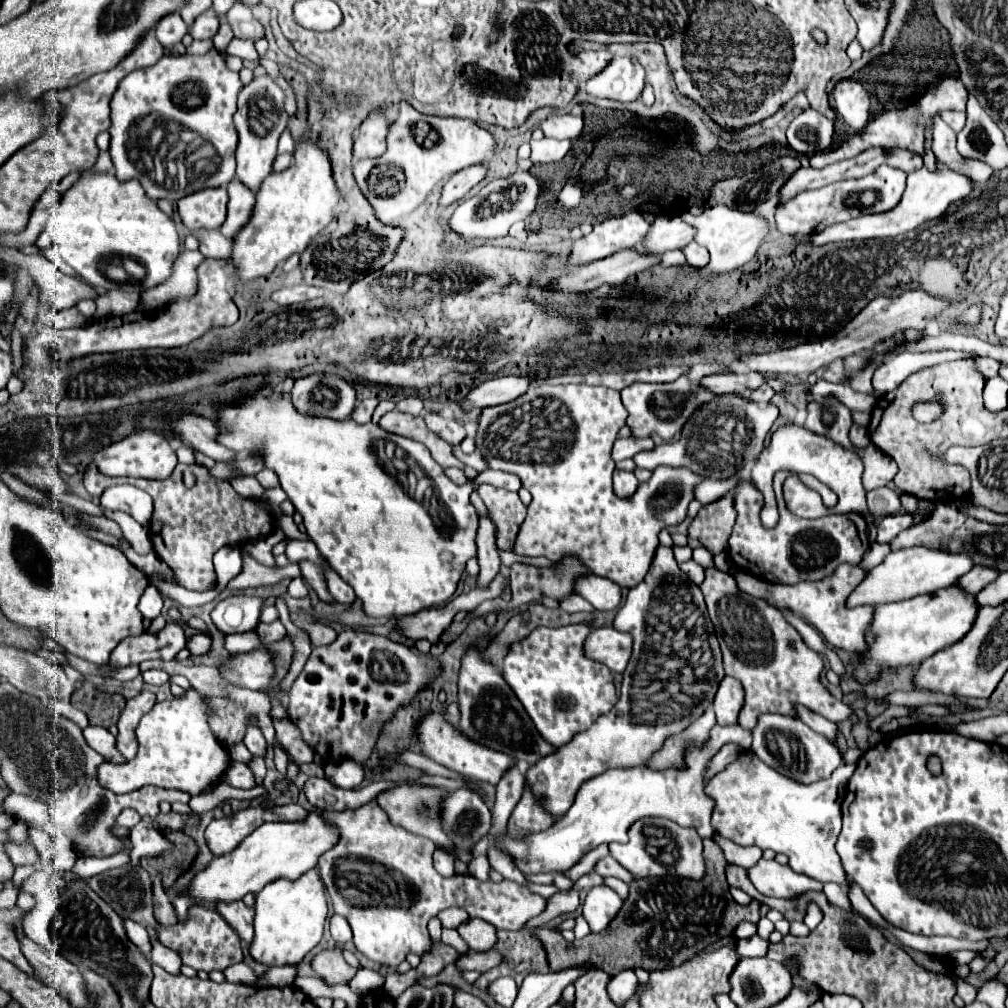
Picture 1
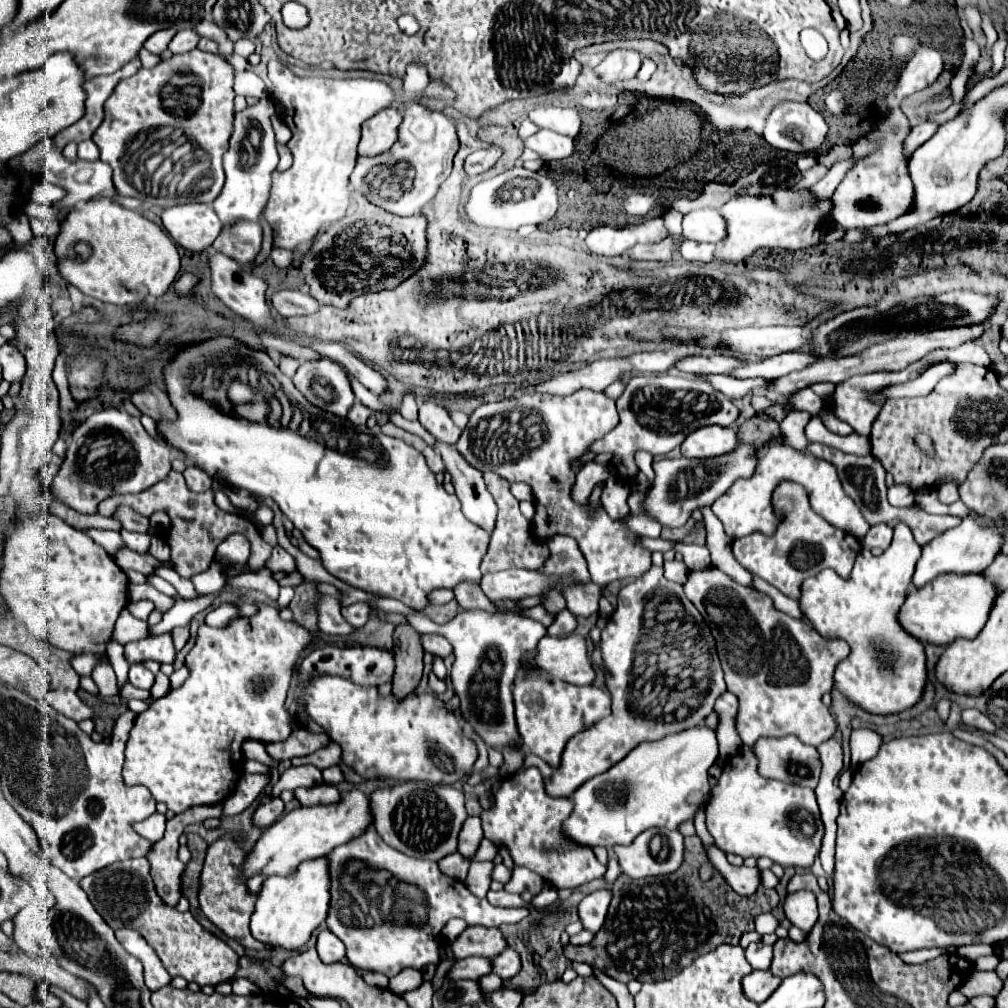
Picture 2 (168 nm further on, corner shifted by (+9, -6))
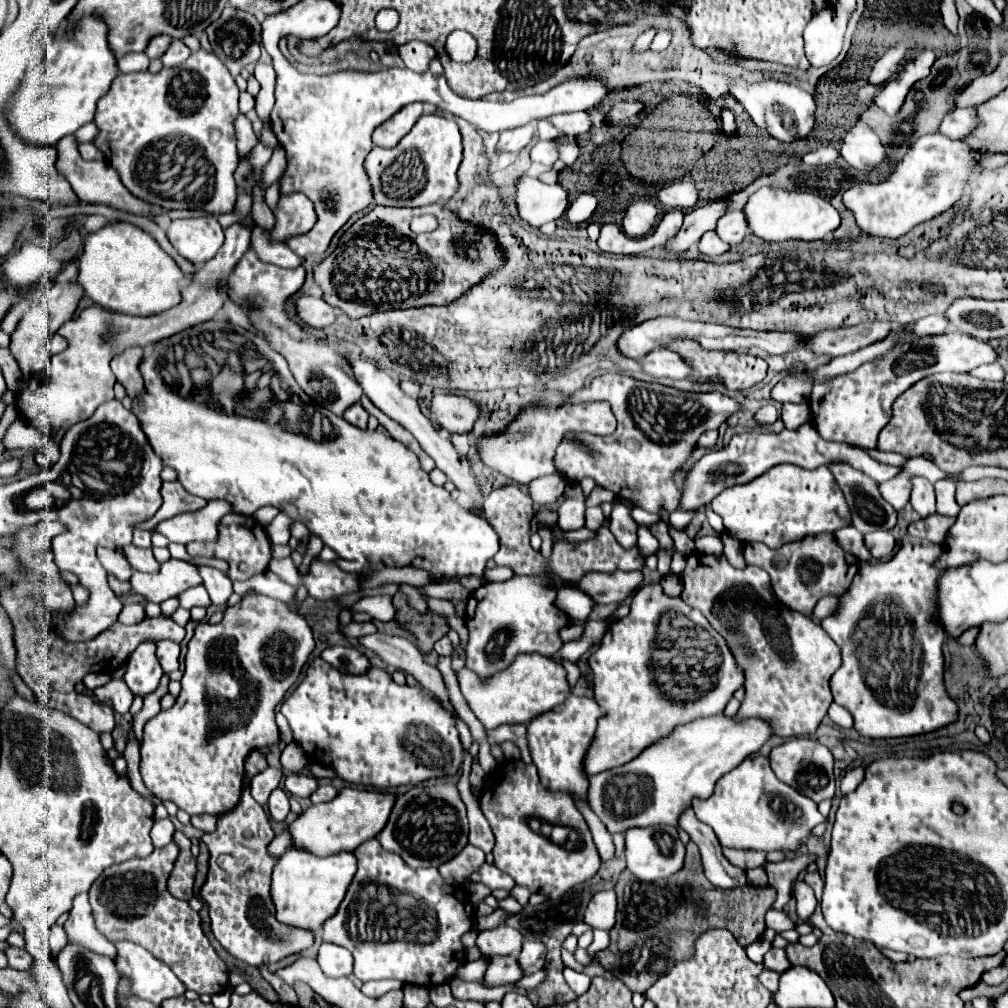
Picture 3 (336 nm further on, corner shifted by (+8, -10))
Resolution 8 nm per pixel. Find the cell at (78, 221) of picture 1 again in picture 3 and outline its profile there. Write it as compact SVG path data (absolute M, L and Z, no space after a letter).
M115 222L87 236L77 282L101 308L131 316L151 316L181 302L179 286L183 278L185 276L177 262L161 250L161 246L147 232L127 222Z

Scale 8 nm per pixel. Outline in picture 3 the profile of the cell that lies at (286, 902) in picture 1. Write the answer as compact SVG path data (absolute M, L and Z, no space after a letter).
M289 848L273 870L271 896L277 908L277 920L317 932L321 924L333 916L343 902L349 884L357 872L355 852L339 852L333 856L315 856L303 848Z

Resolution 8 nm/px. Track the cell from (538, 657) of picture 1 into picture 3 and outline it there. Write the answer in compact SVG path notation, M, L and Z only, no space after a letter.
M569 694L563 704L551 708L549 712L543 712L541 716L537 716L537 720L529 722L527 736L529 736L529 750L533 756L533 764L539 770L541 784L549 792L563 792L587 802L589 778L583 772L585 770L583 762L593 742L599 716L601 708L593 698L579 698L575 694Z

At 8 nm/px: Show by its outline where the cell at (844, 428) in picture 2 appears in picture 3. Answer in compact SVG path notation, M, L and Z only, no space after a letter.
M865 450L868 454L875 458L877 461L883 464L889 464L892 466L901 466L903 465L910 457L898 454L895 452L881 452L879 450Z

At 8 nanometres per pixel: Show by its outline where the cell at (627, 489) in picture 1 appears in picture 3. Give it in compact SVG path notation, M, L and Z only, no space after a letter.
M613 504L611 512L611 534L623 548L635 548L637 544L637 524L629 516L629 510L623 504Z

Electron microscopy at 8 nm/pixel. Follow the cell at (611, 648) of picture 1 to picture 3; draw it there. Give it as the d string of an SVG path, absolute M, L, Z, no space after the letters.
M521 654L509 668L487 678L481 678L469 668L461 668L457 680L461 694L485 730L493 730L501 724L529 724L529 720L559 706L569 694L565 668L541 654Z

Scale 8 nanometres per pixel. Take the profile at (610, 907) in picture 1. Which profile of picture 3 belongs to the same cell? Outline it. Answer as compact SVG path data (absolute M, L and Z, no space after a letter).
M603 890L603 892L597 892L589 902L583 922L589 924L591 928L611 930L615 924L615 914L617 914L615 890Z

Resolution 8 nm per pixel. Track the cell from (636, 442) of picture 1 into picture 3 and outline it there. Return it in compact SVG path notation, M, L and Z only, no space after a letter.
M567 484L567 500L559 506L557 524L563 530L579 530L585 526L585 496L581 494L579 484Z

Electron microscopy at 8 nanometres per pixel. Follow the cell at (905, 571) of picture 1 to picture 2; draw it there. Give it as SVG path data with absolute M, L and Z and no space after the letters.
M970 514L962 520L960 526L944 532L942 536L936 536L932 542L922 546L922 556L916 562L916 572L912 576L912 586L922 588L930 580L936 580L942 574L972 574L982 572L1000 552L1002 546L1002 534L1006 532L1002 528L1004 520L988 520L990 526L982 526L986 518L978 514Z

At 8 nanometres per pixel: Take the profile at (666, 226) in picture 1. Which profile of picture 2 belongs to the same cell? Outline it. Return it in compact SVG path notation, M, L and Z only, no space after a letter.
M694 210L684 216L682 236L684 240L716 244L724 238L724 220L720 220L720 214L716 210Z

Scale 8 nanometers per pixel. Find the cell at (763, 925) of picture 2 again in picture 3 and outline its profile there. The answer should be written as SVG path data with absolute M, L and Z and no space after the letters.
M769 910L767 916L765 916L765 922L767 922L767 928L773 928L775 932L783 932L795 928L795 922L785 912L777 912L777 910Z

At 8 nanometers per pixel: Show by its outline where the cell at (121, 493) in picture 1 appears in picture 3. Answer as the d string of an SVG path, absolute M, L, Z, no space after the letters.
M135 530L133 544L137 548L151 548L151 532L149 530Z

